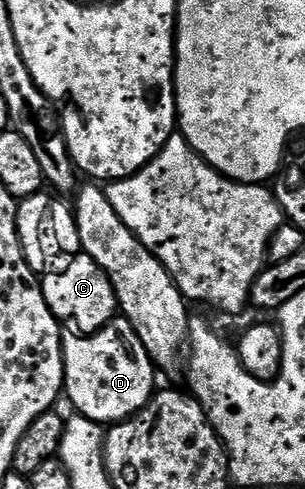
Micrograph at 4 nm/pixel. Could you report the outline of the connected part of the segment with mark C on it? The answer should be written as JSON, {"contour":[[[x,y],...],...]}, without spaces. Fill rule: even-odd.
{"contour":[[[79,254],[63,273],[51,273],[41,279],[43,297],[51,313],[62,324],[70,323],[74,332],[94,335],[118,314],[117,294],[105,270],[87,254]]]}

